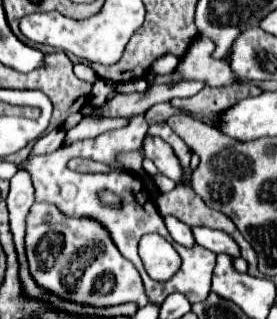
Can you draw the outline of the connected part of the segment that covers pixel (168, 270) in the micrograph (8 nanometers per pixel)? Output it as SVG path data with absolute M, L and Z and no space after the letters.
M157 233L142 236L138 251L147 273L156 281L168 281L180 269L180 255Z

